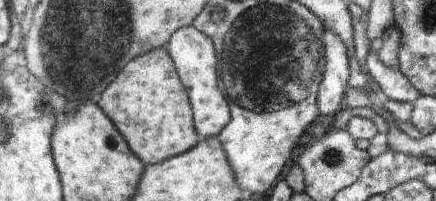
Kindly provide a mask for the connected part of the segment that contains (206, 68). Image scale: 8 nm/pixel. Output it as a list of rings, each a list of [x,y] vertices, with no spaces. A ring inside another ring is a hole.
[[[193,26],[178,29],[166,46],[168,54],[176,67],[180,82],[187,92],[193,113],[196,135],[203,138],[218,136],[230,122],[231,114],[226,99],[218,89],[217,56],[211,39]]]

